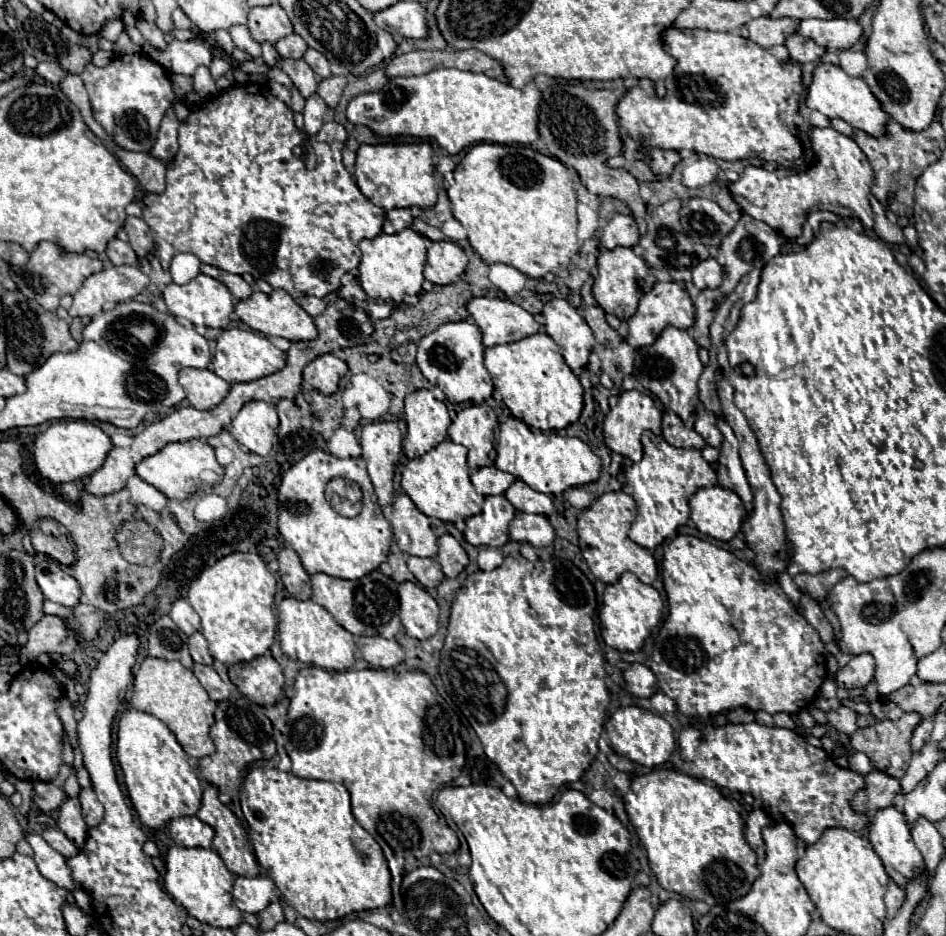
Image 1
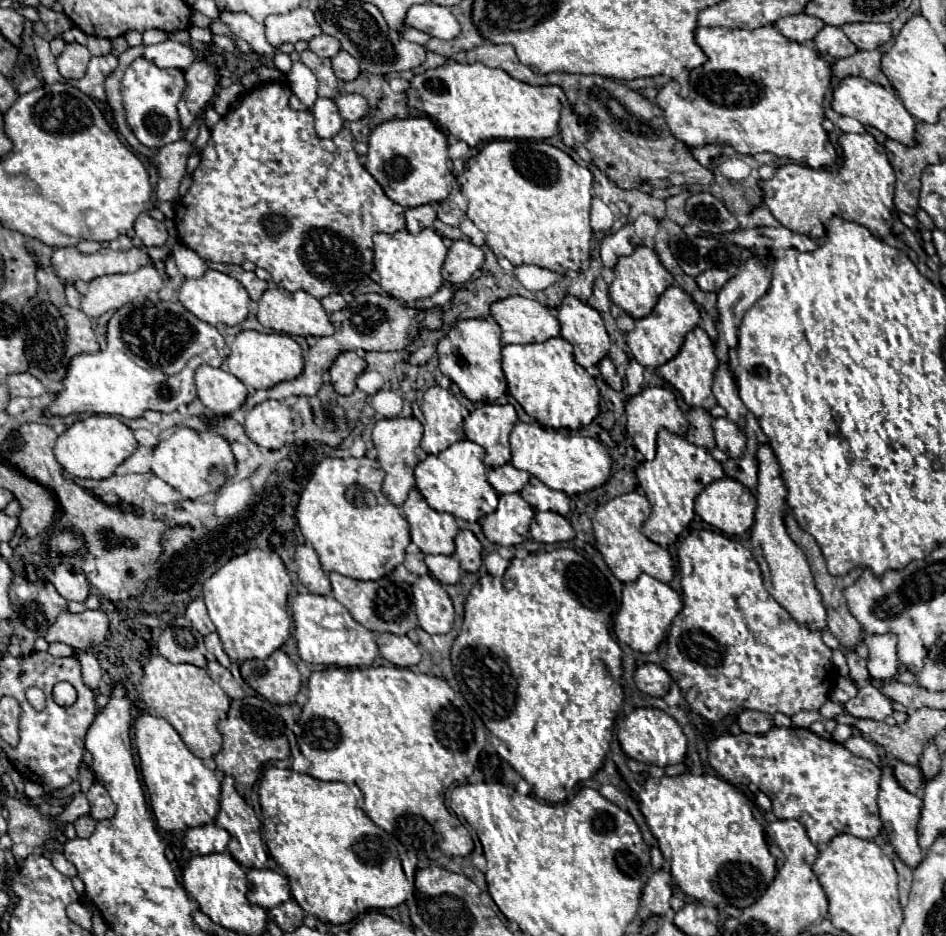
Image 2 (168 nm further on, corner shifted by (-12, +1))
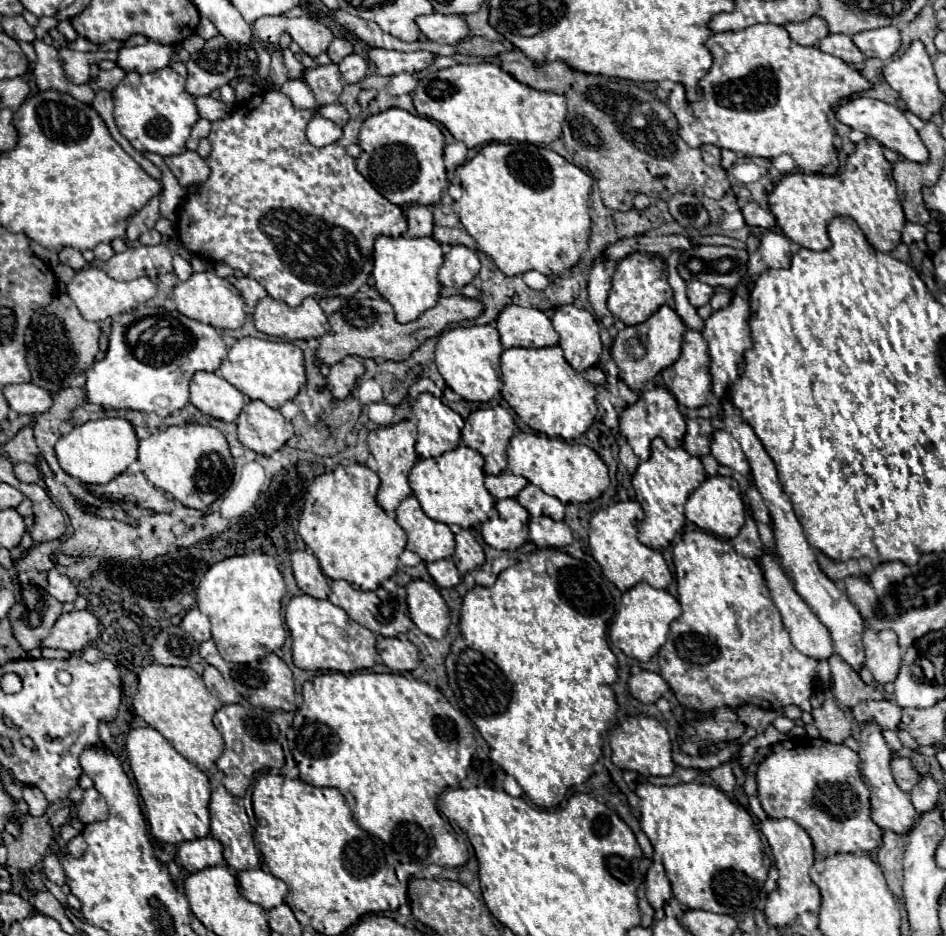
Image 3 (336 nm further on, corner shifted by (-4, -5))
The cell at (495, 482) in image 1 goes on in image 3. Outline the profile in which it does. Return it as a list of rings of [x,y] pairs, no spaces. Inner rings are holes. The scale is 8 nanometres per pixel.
[[[502,471],[498,475],[486,475],[484,483],[486,483],[486,489],[490,491],[490,495],[496,499],[516,497],[528,485],[528,481],[524,477],[518,477],[510,471]]]

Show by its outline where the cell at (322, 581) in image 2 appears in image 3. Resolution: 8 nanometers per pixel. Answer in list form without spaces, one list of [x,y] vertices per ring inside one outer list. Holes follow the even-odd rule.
[[[310,551],[292,553],[292,571],[294,571],[296,583],[302,593],[316,597],[316,599],[328,599],[330,581],[328,581],[328,577],[322,575],[318,559]]]

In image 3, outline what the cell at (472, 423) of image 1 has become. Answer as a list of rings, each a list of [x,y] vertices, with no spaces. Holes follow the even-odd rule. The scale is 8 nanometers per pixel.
[[[504,407],[478,409],[470,413],[462,429],[462,443],[484,457],[486,473],[500,473],[506,469],[506,447],[516,433],[514,417]]]

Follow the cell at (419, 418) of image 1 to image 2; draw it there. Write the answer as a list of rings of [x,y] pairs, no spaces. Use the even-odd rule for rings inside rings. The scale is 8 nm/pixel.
[[[428,387],[422,401],[424,435],[420,447],[426,453],[440,453],[456,441],[464,439],[462,415],[458,399],[446,389]]]

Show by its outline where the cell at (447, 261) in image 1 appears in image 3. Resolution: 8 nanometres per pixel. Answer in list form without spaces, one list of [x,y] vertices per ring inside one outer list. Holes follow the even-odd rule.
[[[454,245],[444,255],[444,263],[438,271],[438,281],[442,287],[450,291],[460,291],[478,275],[478,271],[480,271],[480,259],[476,251],[464,245]]]

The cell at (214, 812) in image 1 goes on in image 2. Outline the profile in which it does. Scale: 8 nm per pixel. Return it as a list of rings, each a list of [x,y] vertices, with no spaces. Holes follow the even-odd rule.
[[[230,775],[224,777],[222,781],[222,795],[220,795],[220,811],[218,811],[218,817],[214,821],[218,827],[224,827],[232,841],[228,843],[228,851],[232,853],[232,857],[244,865],[244,867],[258,867],[262,869],[268,861],[268,851],[264,847],[262,837],[260,837],[260,821],[254,813],[254,809],[236,793],[234,789],[234,779]]]

